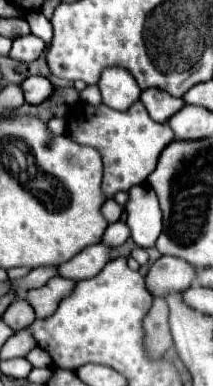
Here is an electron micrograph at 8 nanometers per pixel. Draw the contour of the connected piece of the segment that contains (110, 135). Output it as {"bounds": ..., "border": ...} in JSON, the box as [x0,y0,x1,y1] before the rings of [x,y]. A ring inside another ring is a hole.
{"bounds":[67,102,175,198],"border":[[[77,102],[67,114],[67,136],[79,144],[95,146],[103,154],[105,176],[101,190],[105,198],[113,198],[117,192],[129,192],[133,186],[143,184],[155,170],[159,154],[171,140],[175,140],[171,128],[167,124],[153,122],[141,102],[135,102],[125,112],[111,110],[105,104],[93,106]]]}

